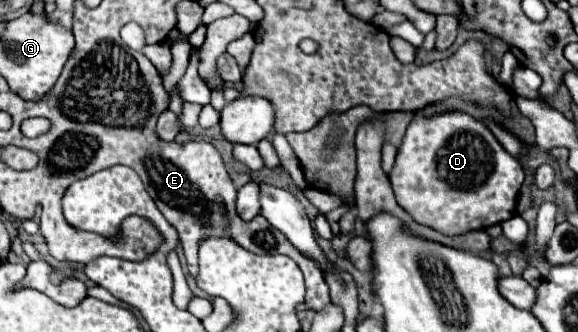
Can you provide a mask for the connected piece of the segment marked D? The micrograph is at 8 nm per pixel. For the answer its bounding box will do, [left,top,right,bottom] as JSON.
[389,110,523,234]

